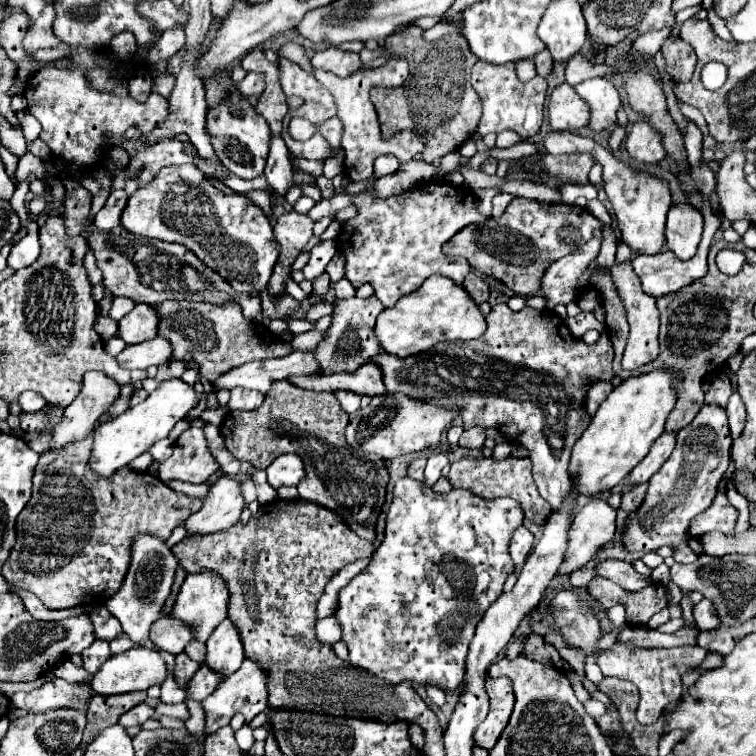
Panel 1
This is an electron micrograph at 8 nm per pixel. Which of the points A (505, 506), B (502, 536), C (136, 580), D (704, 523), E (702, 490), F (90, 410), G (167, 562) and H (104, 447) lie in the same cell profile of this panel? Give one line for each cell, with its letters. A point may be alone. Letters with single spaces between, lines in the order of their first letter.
A B
C G
D
E
F
H

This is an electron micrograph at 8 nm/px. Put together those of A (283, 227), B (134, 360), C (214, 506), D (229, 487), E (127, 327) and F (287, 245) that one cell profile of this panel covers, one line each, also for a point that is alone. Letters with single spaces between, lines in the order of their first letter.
A F
B
C D
E

